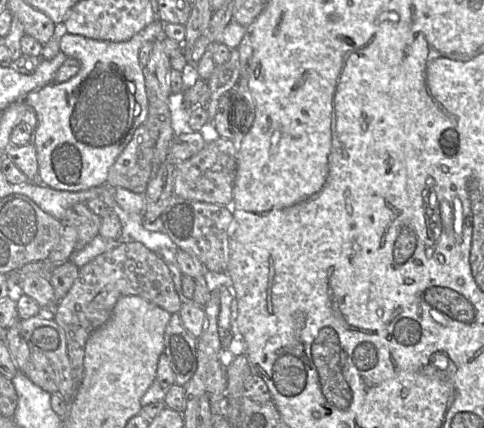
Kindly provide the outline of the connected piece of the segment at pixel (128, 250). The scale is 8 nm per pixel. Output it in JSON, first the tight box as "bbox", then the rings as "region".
{"bbox":[54,242,182,386],"region":[[[140,242],[119,243],[80,267],[71,289],[58,302],[54,319],[65,332],[67,353],[78,386],[84,376],[88,338],[109,320],[117,301],[128,295],[139,296],[170,314],[178,313],[182,305],[165,261]]]}

